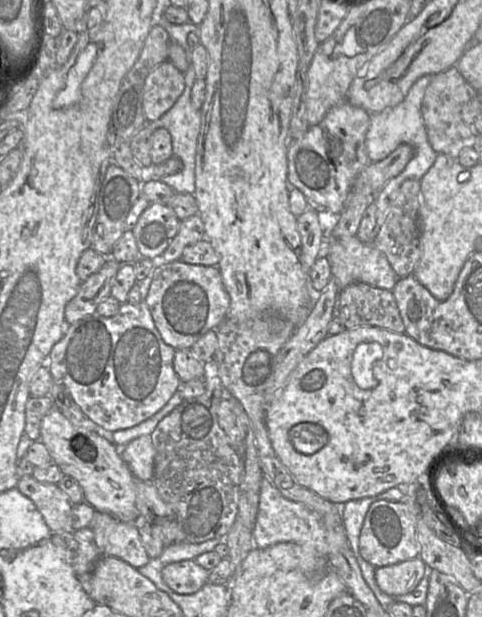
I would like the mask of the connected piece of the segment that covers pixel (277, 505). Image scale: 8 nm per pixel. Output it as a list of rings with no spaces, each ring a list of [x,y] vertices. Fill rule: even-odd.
[[[265,476],[261,480],[258,513],[252,534],[256,548],[293,542],[300,545],[307,553],[319,557],[327,559],[329,553],[327,531],[319,515],[304,504],[285,498]]]

